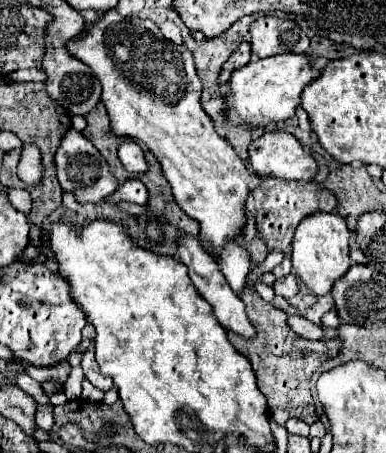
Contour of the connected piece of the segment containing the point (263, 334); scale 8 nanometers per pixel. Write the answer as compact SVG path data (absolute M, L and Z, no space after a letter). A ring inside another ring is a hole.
M247 286L241 292L241 300L247 306L247 316L251 324L257 328L257 336L247 342L247 358L253 364L257 384L261 392L267 396L269 408L275 414L273 418L283 426L289 418L299 418L307 424L317 422L317 412L313 406L309 380L311 374L321 366L323 360L331 358L339 350L339 340L333 342L311 342L301 336L297 336L285 320L285 312L275 308L273 304L265 302L257 292L251 292Z

